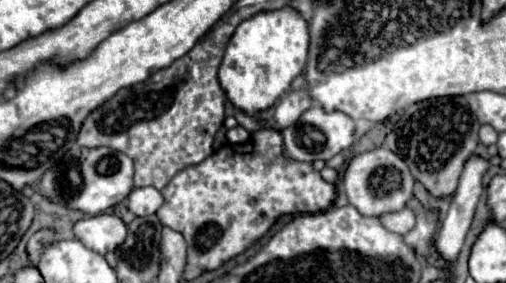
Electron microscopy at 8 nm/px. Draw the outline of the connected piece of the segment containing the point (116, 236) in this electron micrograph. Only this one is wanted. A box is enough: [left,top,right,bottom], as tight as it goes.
[74,215,126,255]

